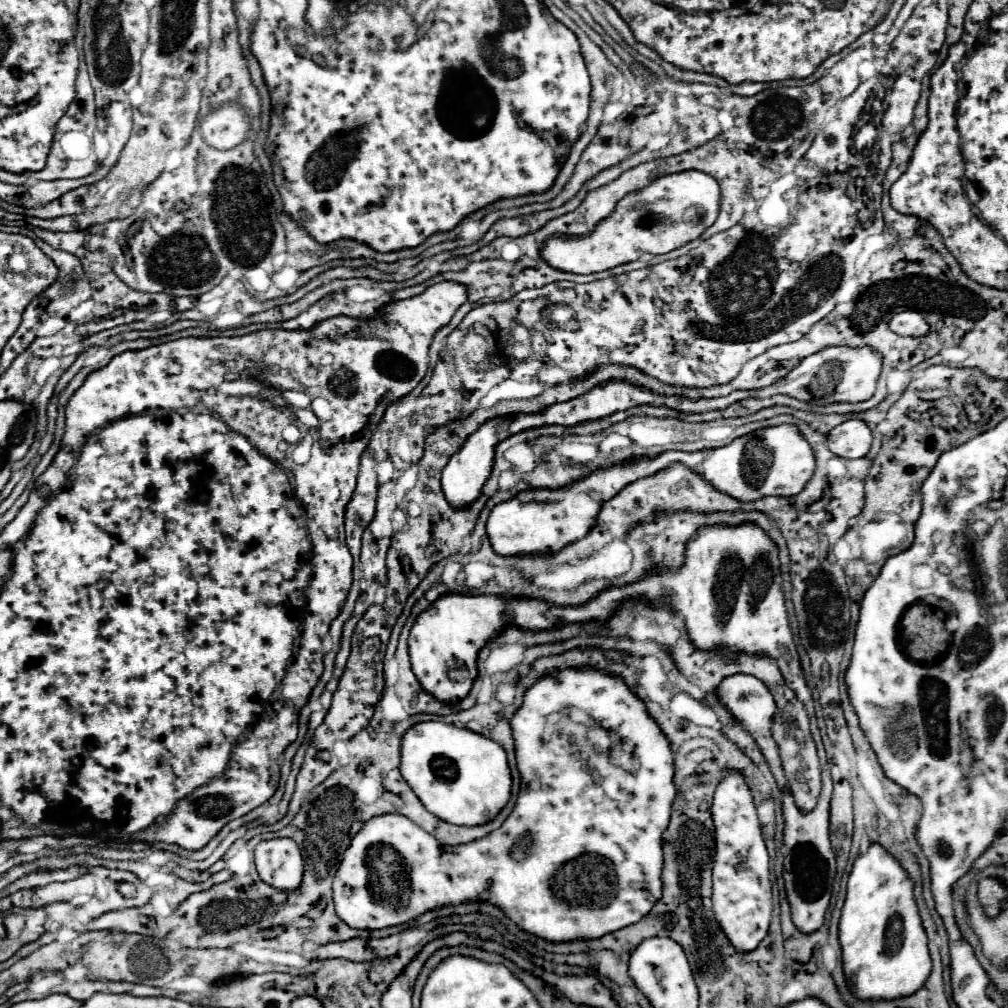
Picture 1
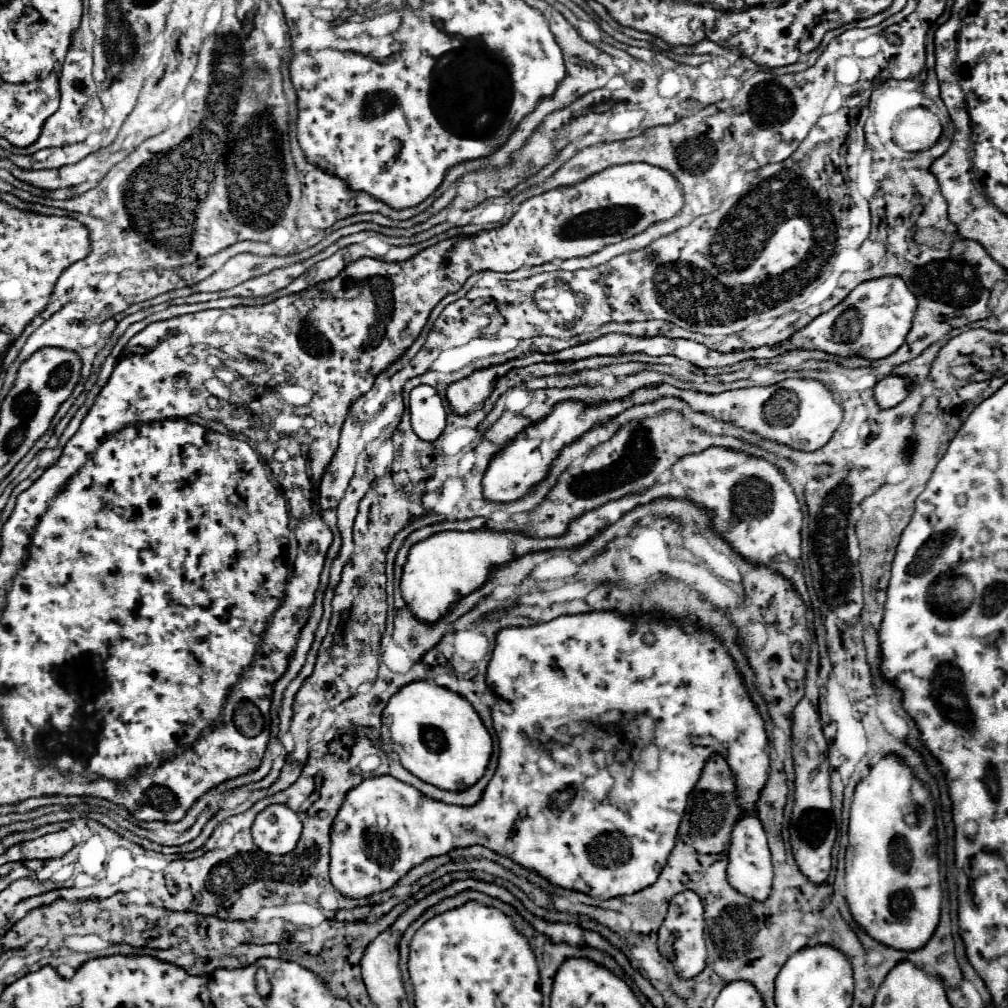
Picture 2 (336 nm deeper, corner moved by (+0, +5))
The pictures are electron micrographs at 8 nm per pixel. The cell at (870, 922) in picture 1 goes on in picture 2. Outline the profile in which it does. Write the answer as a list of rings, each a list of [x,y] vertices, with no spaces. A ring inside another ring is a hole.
[[[894,755],[882,757],[872,765],[868,777],[856,785],[850,827],[850,845],[846,849],[846,903],[854,921],[878,943],[898,951],[922,949],[940,919],[940,877],[934,835],[934,807],[928,789],[912,775],[912,771]]]

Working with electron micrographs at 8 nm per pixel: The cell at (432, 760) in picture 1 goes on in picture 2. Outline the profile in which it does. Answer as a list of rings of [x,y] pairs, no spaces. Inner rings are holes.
[[[414,681],[402,687],[386,705],[382,713],[382,741],[388,743],[398,755],[404,769],[412,775],[446,791],[466,791],[482,779],[492,757],[492,737],[484,727],[476,709],[460,695],[438,687],[430,681]]]

